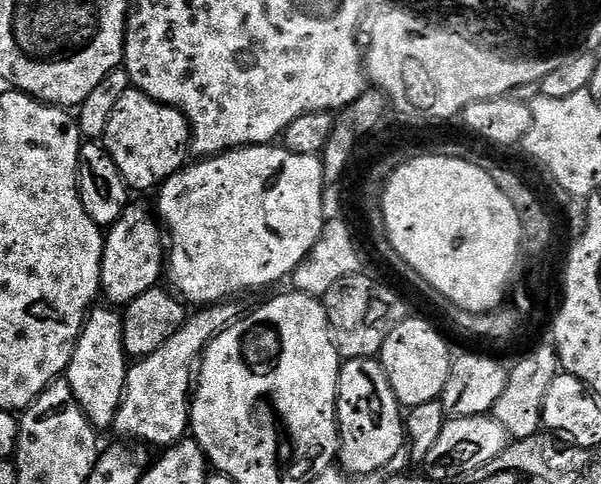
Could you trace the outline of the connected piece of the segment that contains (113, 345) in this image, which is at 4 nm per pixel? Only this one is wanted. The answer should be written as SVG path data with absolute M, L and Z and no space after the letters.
M114 308L98 309L91 309L86 315L82 335L74 345L72 360L66 367L64 378L69 382L78 407L85 412L87 420L95 428L110 428L118 415L122 393L126 391L128 355L122 343L122 314Z

